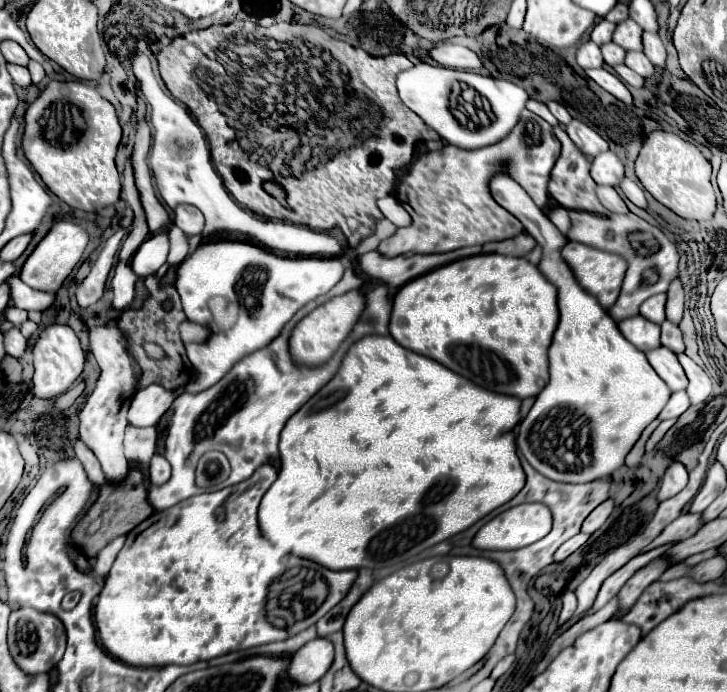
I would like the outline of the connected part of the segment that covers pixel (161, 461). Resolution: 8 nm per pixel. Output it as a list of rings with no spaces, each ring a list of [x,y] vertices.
[[[156,453],[150,463],[150,481],[154,485],[162,485],[166,483],[166,479],[170,479],[170,463],[166,461],[164,455]]]

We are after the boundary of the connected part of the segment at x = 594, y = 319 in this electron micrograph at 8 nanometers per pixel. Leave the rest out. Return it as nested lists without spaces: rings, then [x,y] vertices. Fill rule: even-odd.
[[[494,175],[488,187],[494,201],[520,219],[524,229],[542,245],[544,255],[538,269],[558,289],[560,321],[550,345],[550,381],[520,423],[518,449],[538,473],[554,481],[588,483],[610,477],[624,465],[624,457],[672,393],[652,371],[646,355],[620,335],[616,321],[576,283],[572,271],[560,259],[560,247],[568,239],[528,199],[526,191],[506,175]],[[584,443],[588,443],[586,455]]]

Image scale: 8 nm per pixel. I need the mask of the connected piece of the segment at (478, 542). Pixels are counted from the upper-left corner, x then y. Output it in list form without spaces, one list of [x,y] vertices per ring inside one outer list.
[[[522,503],[522,505],[516,505],[500,515],[496,515],[492,521],[488,521],[476,533],[472,545],[476,549],[502,549],[502,551],[520,549],[520,547],[540,541],[544,535],[550,533],[550,529],[552,529],[552,515],[544,503]]]

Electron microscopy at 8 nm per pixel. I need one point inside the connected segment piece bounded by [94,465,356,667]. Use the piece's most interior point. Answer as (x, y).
(195, 584)

